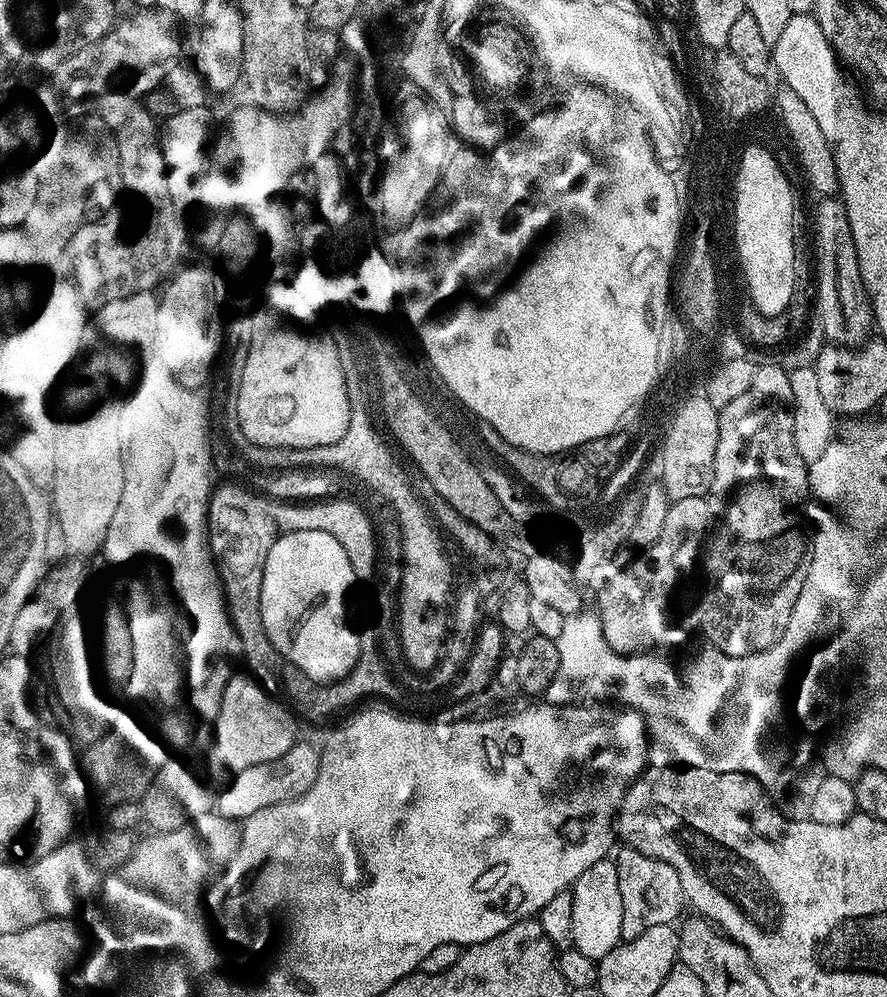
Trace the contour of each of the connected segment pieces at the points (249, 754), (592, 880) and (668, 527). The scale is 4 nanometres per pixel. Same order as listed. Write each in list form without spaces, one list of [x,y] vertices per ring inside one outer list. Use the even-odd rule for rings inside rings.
[[[247,675],[232,676],[222,686],[212,744],[206,750],[208,768],[220,782],[227,781],[250,766],[282,758],[282,754],[298,742],[295,718],[256,681],[259,679],[255,675]]]
[[[605,858],[594,862],[590,870],[584,871],[576,879],[571,889],[574,902],[574,942],[573,948],[577,948],[586,958],[600,961],[603,956],[610,954],[622,941],[622,893],[618,891],[618,870],[616,861]]]
[[[703,496],[698,498],[682,498],[681,500],[674,500],[669,503],[668,513],[666,514],[666,523],[662,526],[662,534],[658,534],[658,538],[649,548],[643,549],[633,559],[632,563],[625,564],[619,569],[620,573],[617,576],[612,576],[608,580],[608,585],[600,592],[600,609],[598,615],[600,617],[600,626],[604,631],[606,642],[615,652],[622,652],[625,654],[644,654],[649,650],[662,650],[658,648],[672,648],[675,644],[680,644],[688,635],[691,634],[692,628],[694,632],[694,616],[688,613],[688,596],[684,591],[688,588],[688,579],[692,576],[692,571],[697,571],[698,561],[702,556],[702,545],[706,539],[706,533],[710,528],[710,513],[708,510],[708,500]]]

